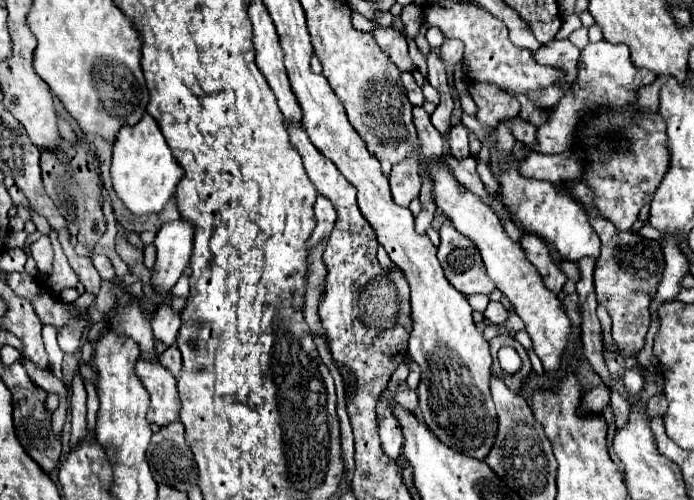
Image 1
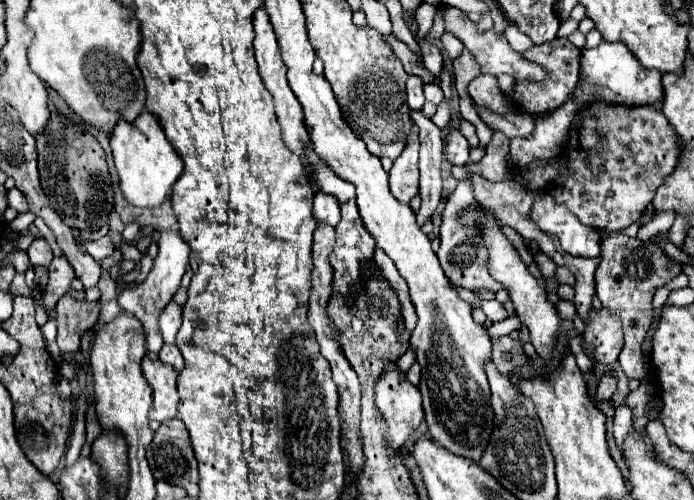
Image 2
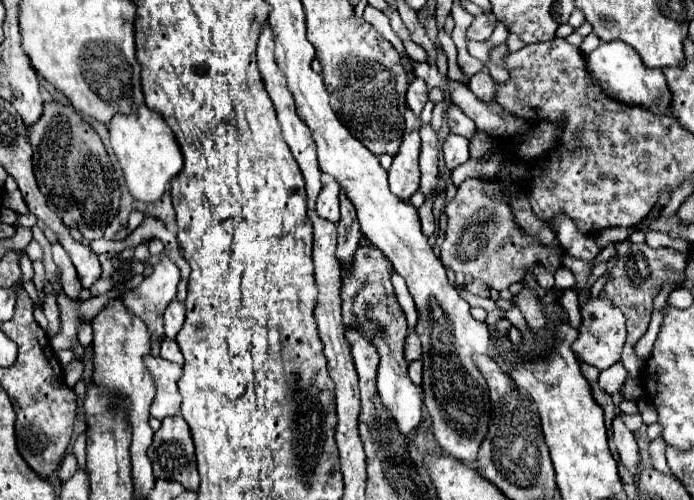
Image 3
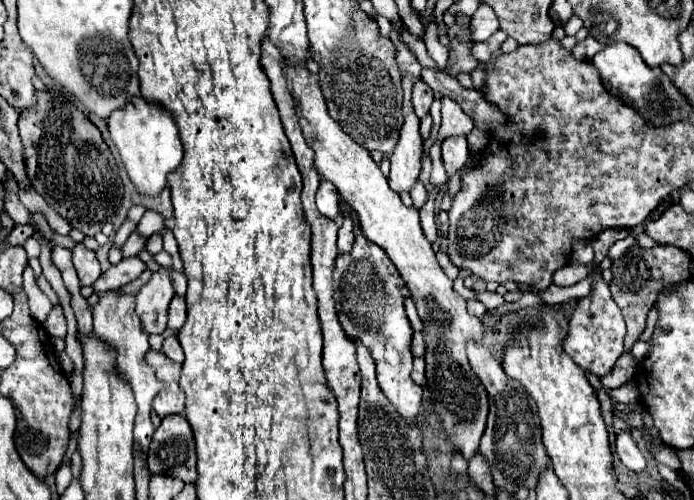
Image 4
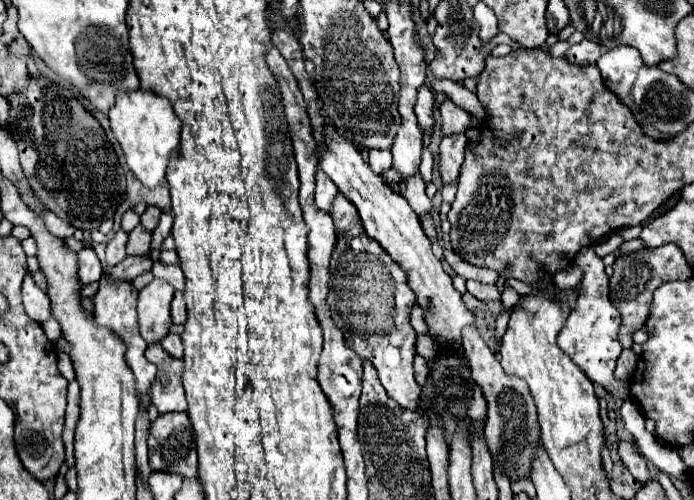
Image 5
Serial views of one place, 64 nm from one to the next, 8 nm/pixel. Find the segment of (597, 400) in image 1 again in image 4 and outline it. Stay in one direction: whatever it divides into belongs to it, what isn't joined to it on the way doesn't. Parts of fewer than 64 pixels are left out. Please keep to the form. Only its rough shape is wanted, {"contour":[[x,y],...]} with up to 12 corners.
{"contour":[[630,352],[618,358],[612,372],[602,378],[606,388],[620,388],[634,374]]}

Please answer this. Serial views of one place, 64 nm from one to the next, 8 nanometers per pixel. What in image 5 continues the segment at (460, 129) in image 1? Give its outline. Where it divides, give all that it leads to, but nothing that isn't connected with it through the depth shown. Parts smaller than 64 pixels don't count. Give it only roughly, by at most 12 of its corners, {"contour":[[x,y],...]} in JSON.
{"contour":[[466,134],[440,142],[442,184],[456,184],[468,144]]}

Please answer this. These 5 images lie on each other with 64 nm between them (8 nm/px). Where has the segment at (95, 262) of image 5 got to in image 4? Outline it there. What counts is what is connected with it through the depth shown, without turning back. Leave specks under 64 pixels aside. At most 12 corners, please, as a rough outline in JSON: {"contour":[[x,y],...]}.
{"contour":[[78,244],[72,250],[82,286],[100,278],[100,262],[92,250]]}

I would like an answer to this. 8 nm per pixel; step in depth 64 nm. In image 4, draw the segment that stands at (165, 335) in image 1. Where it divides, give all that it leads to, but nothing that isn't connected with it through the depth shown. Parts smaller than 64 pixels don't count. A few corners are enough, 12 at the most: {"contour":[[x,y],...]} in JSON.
{"contour":[[174,296],[168,310],[168,326],[182,328],[186,322],[186,302]]}

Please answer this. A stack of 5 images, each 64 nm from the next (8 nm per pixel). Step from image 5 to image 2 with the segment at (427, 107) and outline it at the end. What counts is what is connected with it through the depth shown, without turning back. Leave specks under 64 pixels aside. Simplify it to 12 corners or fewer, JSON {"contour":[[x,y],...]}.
{"contour":[[416,76],[406,82],[410,110],[422,110],[424,82]]}

